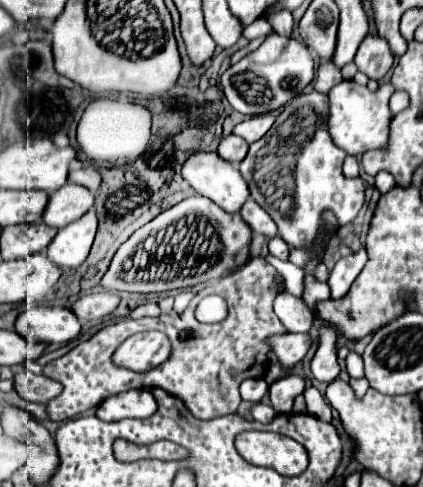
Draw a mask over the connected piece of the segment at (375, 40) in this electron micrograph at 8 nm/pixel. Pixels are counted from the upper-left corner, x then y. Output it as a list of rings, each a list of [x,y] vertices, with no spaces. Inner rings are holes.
[[[367,35],[355,55],[355,65],[369,79],[381,81],[393,67],[393,53],[389,49],[389,43],[379,35]]]

